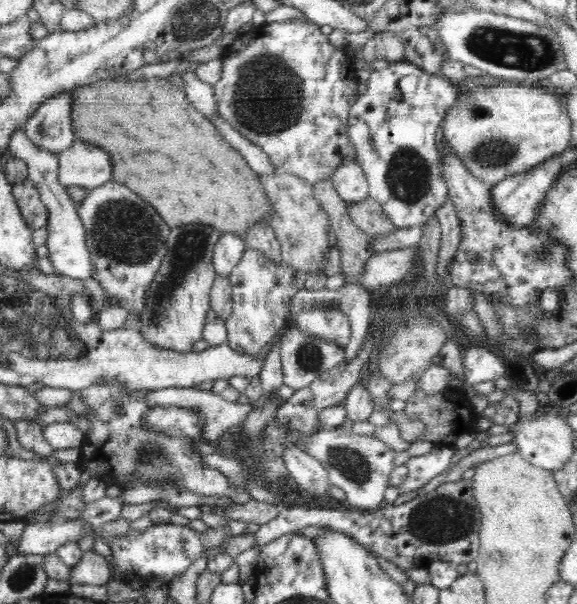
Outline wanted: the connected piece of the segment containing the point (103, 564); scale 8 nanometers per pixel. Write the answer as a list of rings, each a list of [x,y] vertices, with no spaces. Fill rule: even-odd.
[[[93,550],[83,551],[81,562],[69,570],[69,583],[82,583],[102,586],[110,577],[110,567],[103,555]]]

